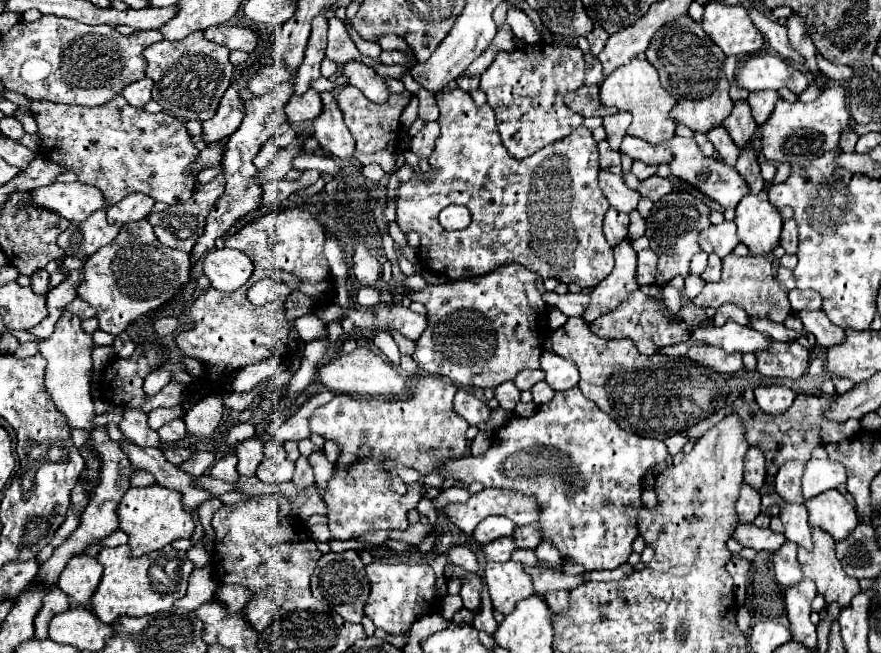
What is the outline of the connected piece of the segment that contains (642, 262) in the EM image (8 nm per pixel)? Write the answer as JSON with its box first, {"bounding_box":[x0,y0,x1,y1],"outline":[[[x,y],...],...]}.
{"bounding_box":[636,249,658,287],"outline":[[[650,249],[638,253],[638,271],[636,271],[636,283],[638,283],[638,287],[654,285],[656,261],[658,261],[658,255],[654,251],[650,251]]]}

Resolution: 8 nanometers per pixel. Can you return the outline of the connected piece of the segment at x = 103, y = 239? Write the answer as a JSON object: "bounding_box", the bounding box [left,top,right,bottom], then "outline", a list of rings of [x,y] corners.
{"bounding_box":[58,211,122,257],"outline":[[[94,211],[86,221],[72,223],[62,235],[58,235],[58,247],[66,257],[90,257],[100,247],[112,243],[122,227],[106,223],[106,211]]]}

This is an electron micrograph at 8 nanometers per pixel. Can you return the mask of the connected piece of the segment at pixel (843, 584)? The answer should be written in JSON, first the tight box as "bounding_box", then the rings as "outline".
{"bounding_box":[798,531,860,607],"outline":[[[814,531],[814,549],[798,549],[798,561],[802,567],[804,577],[810,577],[816,583],[816,591],[826,597],[824,601],[830,603],[840,603],[842,607],[848,607],[852,597],[860,593],[858,579],[850,579],[836,557],[834,551],[834,537],[826,535],[826,531]]]}

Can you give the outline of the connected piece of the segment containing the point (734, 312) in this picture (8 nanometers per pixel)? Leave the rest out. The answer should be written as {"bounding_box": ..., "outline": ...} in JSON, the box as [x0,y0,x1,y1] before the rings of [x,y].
{"bounding_box":[712,303,748,325],"outline":[[[728,303],[728,305],[722,305],[722,307],[716,309],[716,315],[712,317],[712,321],[714,321],[714,325],[722,325],[722,323],[728,323],[728,321],[734,321],[738,325],[746,325],[748,317],[744,315],[742,309]]]}

